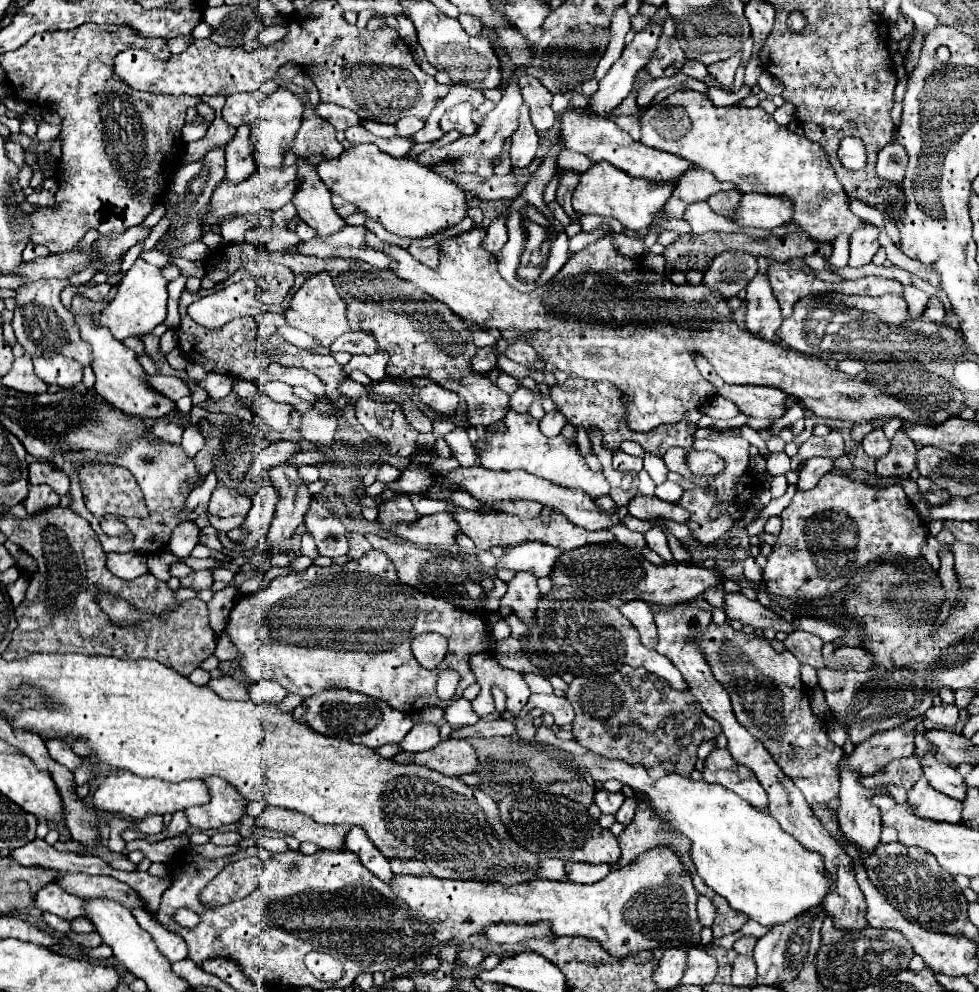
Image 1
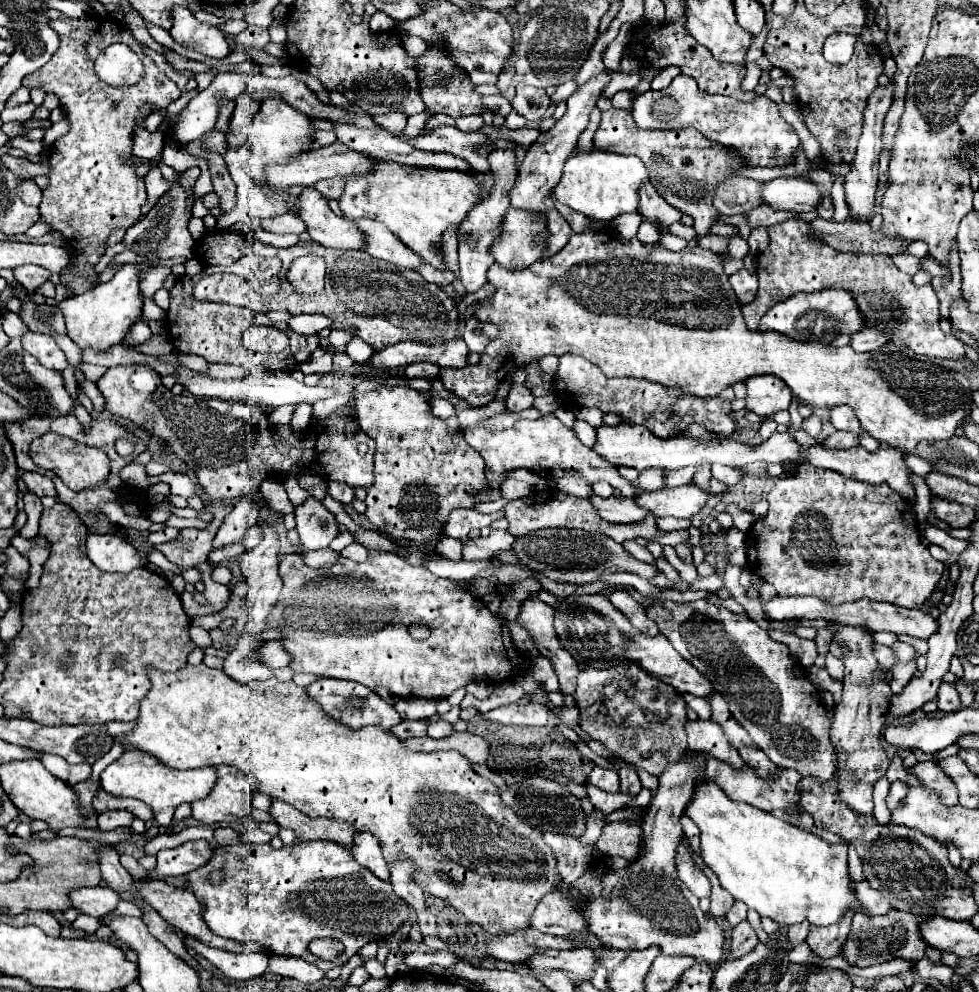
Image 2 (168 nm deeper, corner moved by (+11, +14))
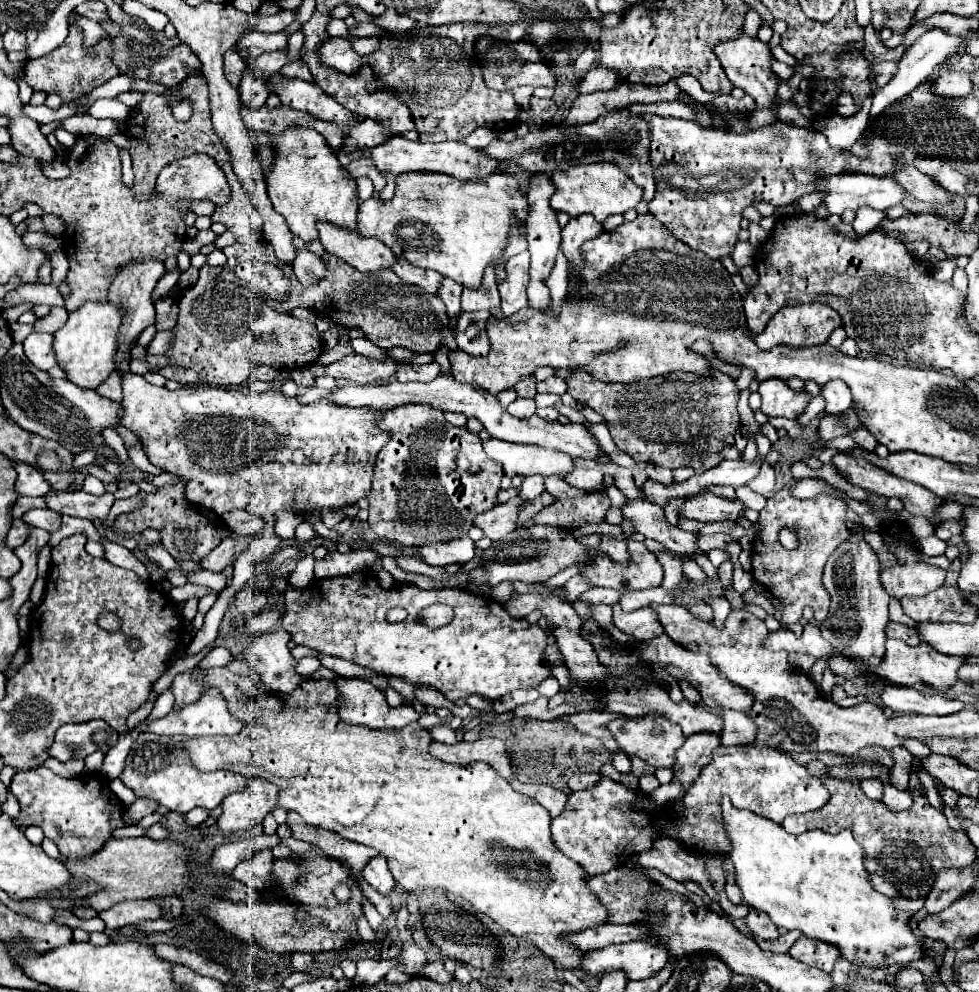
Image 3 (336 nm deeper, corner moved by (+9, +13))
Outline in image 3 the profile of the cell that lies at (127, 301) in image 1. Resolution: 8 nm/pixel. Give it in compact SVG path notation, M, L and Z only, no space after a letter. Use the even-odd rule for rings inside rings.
M86 301L68 315L64 327L54 333L54 351L58 365L68 373L68 381L82 389L96 389L112 371L118 351L118 333L124 321L124 307L112 301Z

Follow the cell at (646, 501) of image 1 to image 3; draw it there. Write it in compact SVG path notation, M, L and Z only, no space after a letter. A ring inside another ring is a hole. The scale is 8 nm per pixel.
M706 491L700 495L688 497L682 503L678 515L684 519L696 519L696 521L724 521L724 519L736 521L738 515L744 515L744 505L738 499L728 501Z

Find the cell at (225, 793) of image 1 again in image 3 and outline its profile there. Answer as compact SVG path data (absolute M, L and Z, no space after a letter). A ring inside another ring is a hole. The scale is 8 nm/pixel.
M252 777L244 791L236 791L222 801L222 815L216 825L224 833L250 829L276 807L278 787L262 777Z

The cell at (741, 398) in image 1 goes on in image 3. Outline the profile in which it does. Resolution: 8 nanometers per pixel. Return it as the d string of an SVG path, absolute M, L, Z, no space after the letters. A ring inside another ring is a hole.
M766 379L760 383L758 389L762 397L762 411L768 417L786 417L786 419L796 419L810 397L806 393L794 393L782 379Z

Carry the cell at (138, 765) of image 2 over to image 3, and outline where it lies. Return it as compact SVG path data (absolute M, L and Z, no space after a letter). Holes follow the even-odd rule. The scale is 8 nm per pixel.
M142 733L126 759L126 767L120 775L120 781L134 791L136 797L148 797L156 803L168 807L174 813L186 815L194 807L214 809L222 803L222 799L234 791L242 791L248 783L246 777L236 775L232 771L212 771L212 773L200 773L196 771L188 757L184 755L180 741L176 737L168 735L154 735L154 733Z

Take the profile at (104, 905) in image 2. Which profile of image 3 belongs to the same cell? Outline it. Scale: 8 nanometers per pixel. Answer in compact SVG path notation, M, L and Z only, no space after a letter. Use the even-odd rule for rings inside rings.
M138 899L138 901L124 901L116 903L106 911L100 911L98 917L106 923L110 929L118 929L130 923L146 921L146 919L158 919L160 917L160 905L148 899Z

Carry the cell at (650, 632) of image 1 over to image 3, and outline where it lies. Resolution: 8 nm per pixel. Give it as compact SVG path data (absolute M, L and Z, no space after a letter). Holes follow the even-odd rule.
M616 603L612 621L620 631L632 635L638 641L648 641L664 633L664 629L660 627L660 621L656 619L656 611L652 611L650 607L642 607L636 611L624 611Z

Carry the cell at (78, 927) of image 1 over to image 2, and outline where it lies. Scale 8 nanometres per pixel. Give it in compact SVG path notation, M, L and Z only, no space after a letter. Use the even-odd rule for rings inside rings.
M80 914L80 916L74 920L72 926L74 926L76 930L84 930L84 932L90 936L90 934L94 934L94 932L100 928L100 922L98 922L96 918L92 918L92 916Z

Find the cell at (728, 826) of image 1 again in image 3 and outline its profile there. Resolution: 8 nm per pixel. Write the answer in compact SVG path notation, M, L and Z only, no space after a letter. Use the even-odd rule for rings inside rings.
M724 797L720 801L720 807L722 807L722 817L724 817L724 829L726 829L726 835L732 843L732 851L730 855L726 855L726 859L730 859L730 863L734 865L734 877L736 877L736 885L740 887L740 891L744 893L744 901L756 909L756 911L762 911L762 913L768 913L770 919L774 921L776 927L784 927L784 929L798 929L802 931L806 937L810 939L820 939L820 941L826 941L826 943L832 943L836 945L840 951L842 951L842 957L846 957L850 963L858 965L858 967L890 967L890 965L906 965L910 961L916 961L924 955L924 949L916 937L916 933L912 931L910 927L910 913L902 913L902 911L896 911L890 903L890 899L886 895L880 895L872 889L870 881L868 881L868 871L864 869L864 863L862 863L862 857L864 857L864 851L862 847L856 843L852 831L840 831L836 835L832 833L826 833L826 831L806 831L806 833L800 833L800 835L790 835L786 833L786 829L780 825L780 823L774 823L770 819L764 819L752 811L744 811L744 809L736 809L732 807L730 799Z

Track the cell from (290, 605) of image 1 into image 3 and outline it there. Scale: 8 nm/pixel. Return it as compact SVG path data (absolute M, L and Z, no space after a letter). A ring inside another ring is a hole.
M352 573L344 577L326 577L320 579L320 587L316 591L318 579L308 589L296 589L288 583L284 591L284 617L282 625L292 633L296 645L310 647L322 655L328 657L340 657L346 661L352 661L356 665L368 667L380 675L394 675L404 679L406 683L428 685L438 689L440 693L448 693L452 689L476 693L486 699L500 699L502 695L514 691L514 689L528 689L536 687L542 679L550 677L550 669L544 663L544 647L546 647L546 631L538 625L530 625L526 619L512 619L508 611L498 601L492 601L490 597L474 595L464 589L418 589L410 583L396 583L392 589L382 589L378 585L378 577L372 573ZM352 585L354 593L350 595L336 595L336 589ZM432 603L444 603L452 605L454 619L438 629L430 629L422 621L418 621L418 613L432 605ZM392 607L404 607L408 611L408 617L402 623L388 623L386 611Z

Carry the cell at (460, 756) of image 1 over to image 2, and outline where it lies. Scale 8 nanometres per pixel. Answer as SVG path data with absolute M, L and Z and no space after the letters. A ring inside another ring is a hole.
M456 732L456 734L452 734L452 738L444 738L442 744L448 750L462 752L470 762L476 762L476 764L484 764L490 754L488 742L482 736L474 736L470 732L464 732L464 734Z

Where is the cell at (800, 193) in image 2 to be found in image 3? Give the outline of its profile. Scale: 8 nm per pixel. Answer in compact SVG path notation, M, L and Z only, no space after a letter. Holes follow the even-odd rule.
M832 175L832 179L828 179L828 183L816 183L818 191L824 193L822 203L826 205L828 213L832 215L842 215L844 209L858 209L862 205L870 205L874 209L888 209L894 207L898 203L902 203L906 199L904 189L892 179L892 177L872 177L872 175Z

